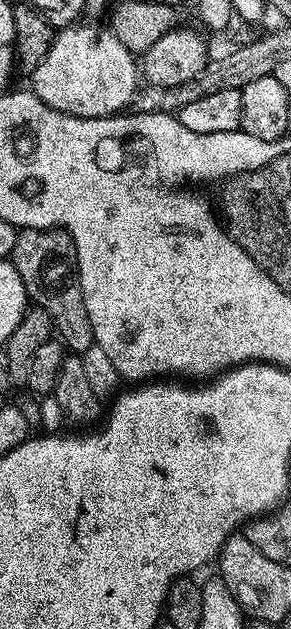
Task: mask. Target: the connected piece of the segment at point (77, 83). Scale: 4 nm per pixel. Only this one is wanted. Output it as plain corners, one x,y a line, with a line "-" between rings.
76,21
60,30
45,61
30,72
30,90
35,92
45,105
57,109
66,115
75,115
79,119
106,119
108,115
126,112
135,102
135,96
141,90
141,67
136,56
131,54
121,41
106,26
94,27
91,23

